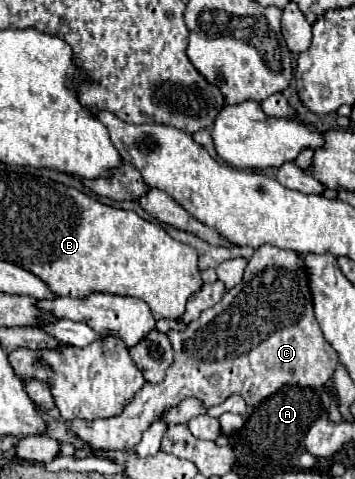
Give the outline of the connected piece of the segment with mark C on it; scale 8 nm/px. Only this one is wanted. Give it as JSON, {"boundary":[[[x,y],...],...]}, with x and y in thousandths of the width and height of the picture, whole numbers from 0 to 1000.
{"boundary":[[[746,509],[718,522],[690,559],[685,585],[662,601],[639,605],[617,635],[577,647],[549,672],[527,681],[527,689],[482,689],[470,697],[493,727],[493,756],[476,764],[459,797],[414,797],[335,868],[279,877],[206,877],[194,881],[194,894],[262,935],[363,939],[397,919],[397,906],[420,894],[420,885],[454,873],[454,860],[465,852],[499,848],[515,831],[532,827],[561,831],[577,848],[611,848],[651,823],[679,823],[701,848],[724,848],[735,835],[775,823],[775,814],[786,814],[792,806],[910,810],[932,793],[932,781],[949,772],[955,752],[938,722],[910,706],[904,689],[887,689],[887,681],[882,622],[865,559],[854,555],[848,534],[825,522],[792,522]]]}

